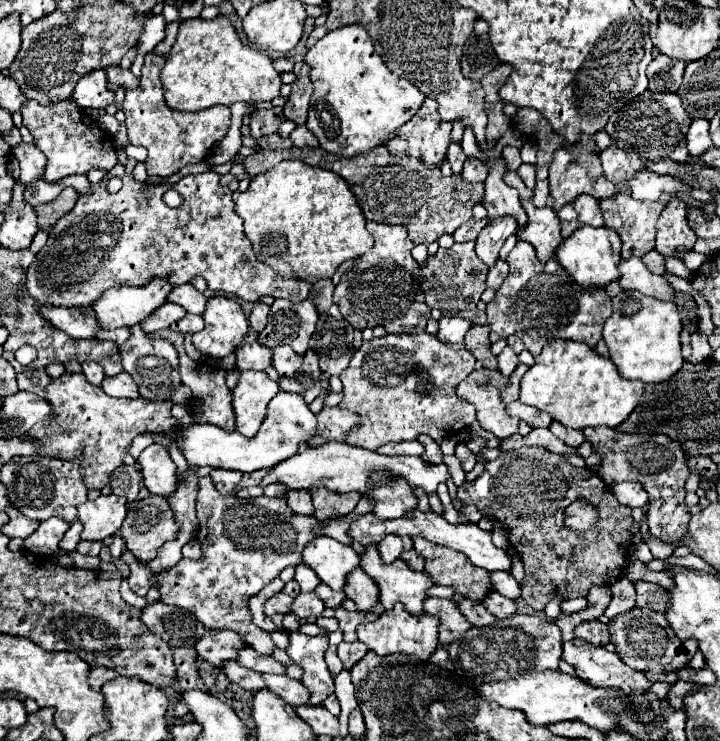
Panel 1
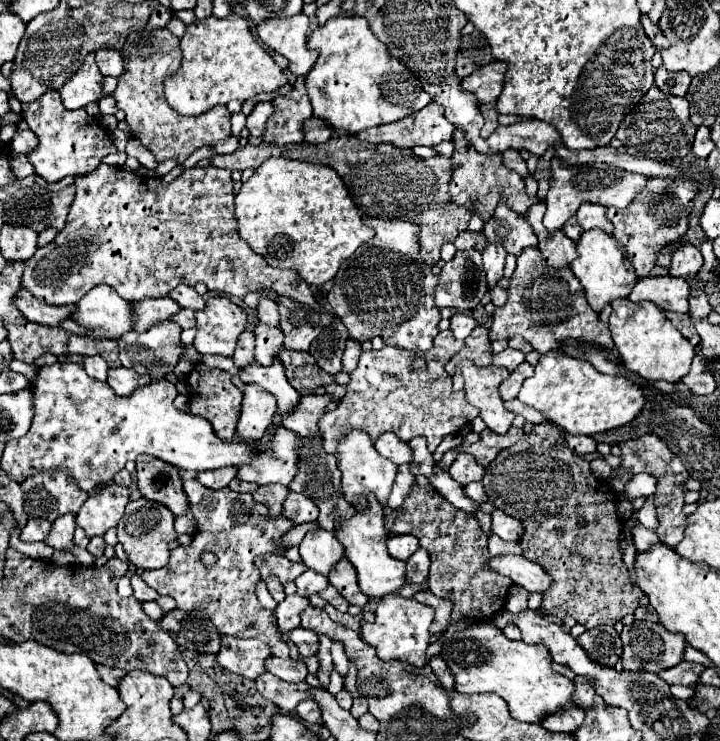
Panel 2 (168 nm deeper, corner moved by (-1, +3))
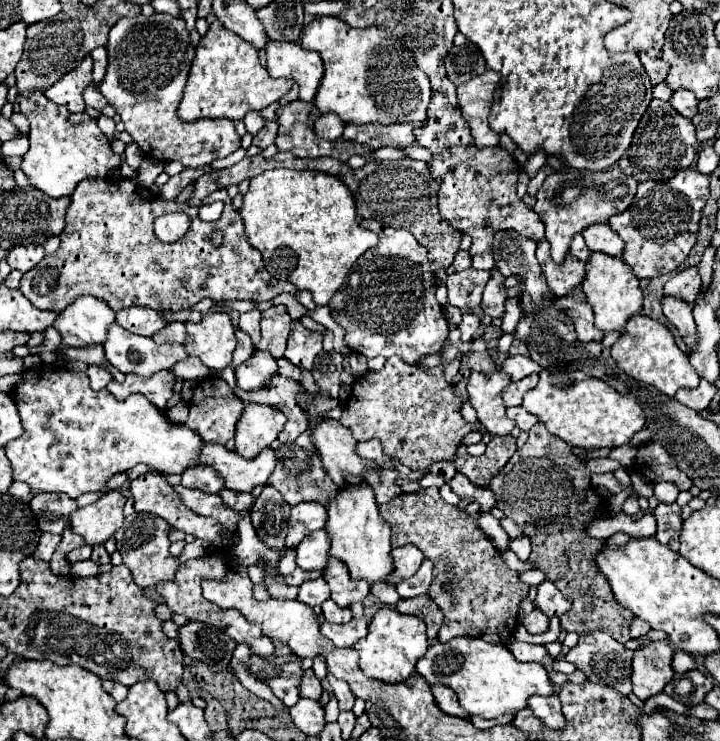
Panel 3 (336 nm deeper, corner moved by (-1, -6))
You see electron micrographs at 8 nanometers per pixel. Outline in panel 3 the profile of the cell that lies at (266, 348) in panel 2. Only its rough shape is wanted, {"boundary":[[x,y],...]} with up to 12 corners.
{"boundary":[[261,312],[241,314],[239,328],[251,336],[253,346],[261,338]]}

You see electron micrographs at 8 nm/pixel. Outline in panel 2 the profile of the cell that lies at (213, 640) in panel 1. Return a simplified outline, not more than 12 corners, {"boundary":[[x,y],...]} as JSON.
{"boundary":[[225,635],[217,661],[257,679],[271,649],[259,639]]}

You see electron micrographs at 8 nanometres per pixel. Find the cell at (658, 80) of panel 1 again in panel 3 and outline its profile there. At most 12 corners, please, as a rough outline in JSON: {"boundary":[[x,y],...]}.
{"boundary":[[673,90],[671,106],[685,118],[697,112],[689,90]]}

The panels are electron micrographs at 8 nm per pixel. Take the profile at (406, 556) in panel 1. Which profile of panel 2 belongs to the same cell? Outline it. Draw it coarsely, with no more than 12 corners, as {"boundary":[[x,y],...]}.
{"boundary":[[427,549],[407,559],[405,581],[425,583],[429,573]]}

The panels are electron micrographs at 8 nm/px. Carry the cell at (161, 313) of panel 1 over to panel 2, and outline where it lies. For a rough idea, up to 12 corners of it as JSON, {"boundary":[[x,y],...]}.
{"boundary":[[169,297],[133,303],[133,329],[143,331],[179,311]]}

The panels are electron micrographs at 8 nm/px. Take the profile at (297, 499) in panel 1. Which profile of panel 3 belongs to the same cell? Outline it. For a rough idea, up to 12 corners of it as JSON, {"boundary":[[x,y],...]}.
{"boundary":[[293,506],[285,546],[295,548],[307,534],[325,528],[325,506]]}

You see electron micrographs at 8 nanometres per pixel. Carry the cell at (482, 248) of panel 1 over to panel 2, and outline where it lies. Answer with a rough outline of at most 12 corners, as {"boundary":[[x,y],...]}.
{"boundary":[[489,243],[483,251],[487,289],[503,277],[505,249]]}

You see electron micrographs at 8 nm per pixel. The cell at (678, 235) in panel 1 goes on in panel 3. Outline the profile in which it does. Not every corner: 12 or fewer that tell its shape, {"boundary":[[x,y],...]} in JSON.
{"boundary":[[697,268],[681,270],[665,284],[665,294],[691,304],[701,288]]}

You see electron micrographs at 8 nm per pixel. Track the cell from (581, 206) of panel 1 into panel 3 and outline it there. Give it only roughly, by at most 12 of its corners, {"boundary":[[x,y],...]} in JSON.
{"boundary":[[609,224],[581,234],[591,252],[621,256],[623,240]]}

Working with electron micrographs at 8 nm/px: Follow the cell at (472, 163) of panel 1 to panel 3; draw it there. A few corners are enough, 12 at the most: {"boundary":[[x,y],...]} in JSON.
{"boundary":[[433,94],[417,144],[433,152],[439,212],[491,270],[497,230],[543,240],[515,194],[519,166],[479,150],[461,110]]}

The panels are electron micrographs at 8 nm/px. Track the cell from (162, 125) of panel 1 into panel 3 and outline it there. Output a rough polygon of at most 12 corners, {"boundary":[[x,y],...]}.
{"boundary":[[123,18],[99,90],[145,158],[199,168],[241,138],[183,122],[195,54],[181,18]]}

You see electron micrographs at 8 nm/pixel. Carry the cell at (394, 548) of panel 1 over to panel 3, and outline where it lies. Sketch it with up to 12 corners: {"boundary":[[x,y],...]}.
{"boundary":[[417,546],[391,550],[393,574],[389,584],[411,578],[425,560]]}

